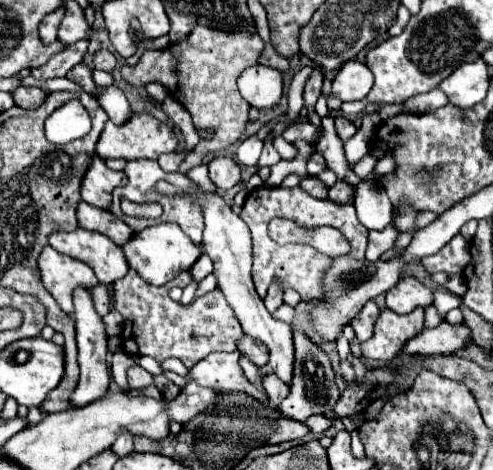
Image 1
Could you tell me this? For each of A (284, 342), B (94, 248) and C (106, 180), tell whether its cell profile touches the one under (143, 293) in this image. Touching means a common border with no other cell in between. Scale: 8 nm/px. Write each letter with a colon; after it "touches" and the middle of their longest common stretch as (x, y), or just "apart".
A: touches (232, 309)
B: touches (121, 277)
C: apart

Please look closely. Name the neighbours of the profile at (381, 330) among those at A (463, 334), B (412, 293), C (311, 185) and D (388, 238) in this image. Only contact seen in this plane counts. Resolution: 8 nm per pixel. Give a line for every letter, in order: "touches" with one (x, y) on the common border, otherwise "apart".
A: touches (409, 339)
B: touches (402, 313)
C: apart
D: apart

